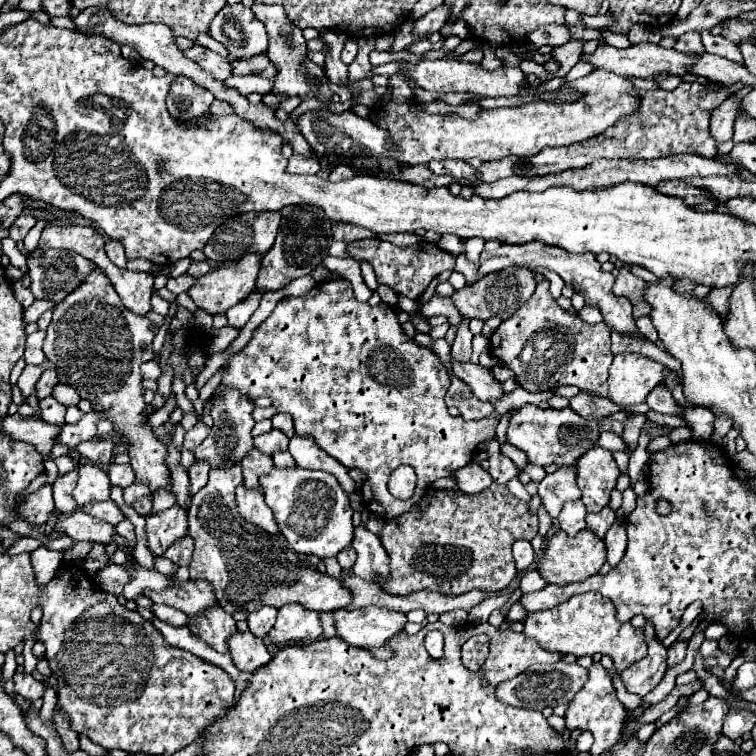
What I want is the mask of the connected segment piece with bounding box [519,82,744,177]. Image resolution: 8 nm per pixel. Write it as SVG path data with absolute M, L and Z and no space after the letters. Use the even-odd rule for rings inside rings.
M679 83L673 91L647 91L641 97L639 111L635 115L629 115L627 119L619 119L615 127L609 127L603 131L603 135L597 135L595 139L587 139L569 147L545 147L537 155L527 159L529 169L519 173L523 177L533 175L547 175L547 173L559 173L575 167L585 167L587 163L595 159L657 159L667 157L675 153L695 153L703 157L717 155L715 139L709 133L709 113L719 107L727 97L742 89L742 83L731 86L718 84L717 89L709 89L699 83Z

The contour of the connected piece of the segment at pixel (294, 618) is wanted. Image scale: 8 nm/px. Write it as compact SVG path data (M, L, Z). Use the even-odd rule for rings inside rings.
M283 605L277 609L277 621L269 631L269 639L273 643L311 643L317 641L321 633L323 629L315 611L307 611L299 605Z

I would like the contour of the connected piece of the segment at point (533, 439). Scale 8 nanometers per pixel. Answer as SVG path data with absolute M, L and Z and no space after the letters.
M525 405L511 415L511 423L507 429L507 443L529 453L529 461L533 465L575 465L579 457L597 445L601 435L599 423L593 419L583 419L575 411L567 409L539 409L537 405Z

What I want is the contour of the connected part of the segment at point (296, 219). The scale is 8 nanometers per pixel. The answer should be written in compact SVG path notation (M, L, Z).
M291 205L281 211L283 223L279 227L279 235L275 239L275 245L271 251L267 251L261 259L261 269L259 269L259 279L255 291L267 293L267 291L279 291L287 287L293 279L309 275L325 257L327 251L333 243L331 235L331 221L319 207L311 205Z

